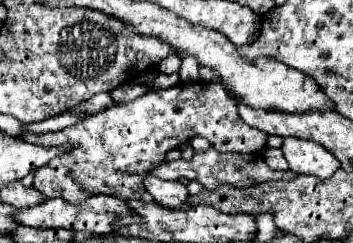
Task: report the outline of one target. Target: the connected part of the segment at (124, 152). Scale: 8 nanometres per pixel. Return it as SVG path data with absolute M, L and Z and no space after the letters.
M197 80L191 84L179 82L173 88L167 90L151 90L139 96L135 102L129 104L117 104L111 106L95 116L89 116L87 120L81 120L69 128L63 128L59 132L45 132L45 134L35 134L35 132L21 132L19 138L41 144L41 146L63 146L71 144L71 150L65 154L55 156L49 164L43 168L35 170L35 180L33 188L39 190L45 198L65 198L73 204L79 204L87 196L93 194L107 194L115 196L121 200L139 200L141 194L145 192L143 188L143 174L149 172L149 168L157 168L163 164L165 154L179 144L187 144L193 136L203 136L207 138L219 152L245 152L245 154L255 154L261 152L267 144L267 132L259 132L247 124L243 124L235 100L227 94L227 90L221 84Z

